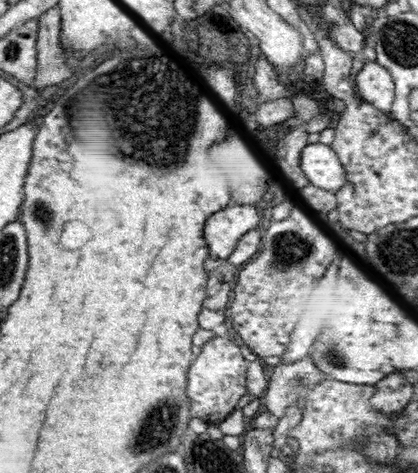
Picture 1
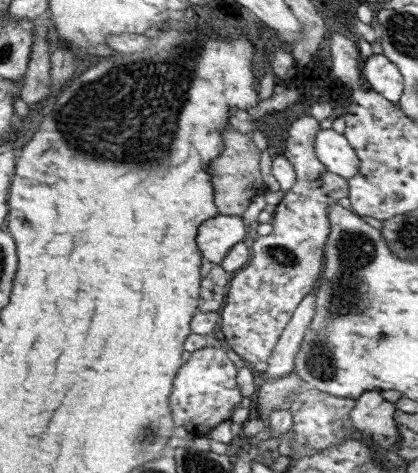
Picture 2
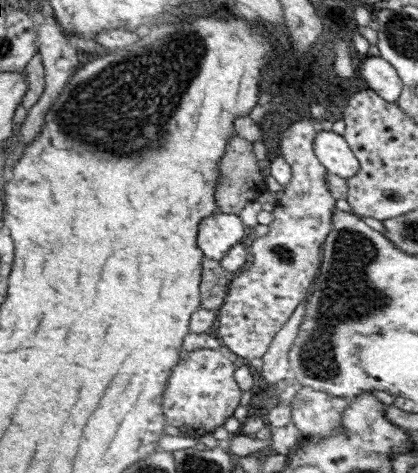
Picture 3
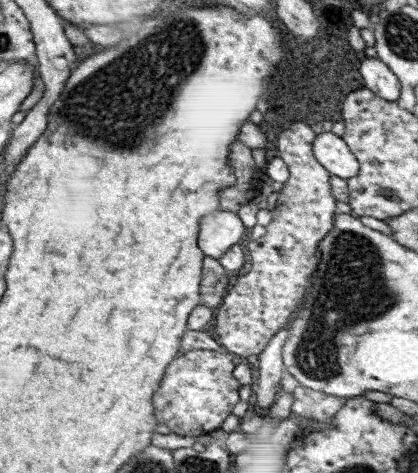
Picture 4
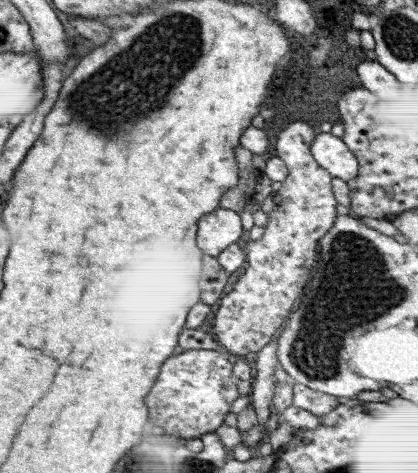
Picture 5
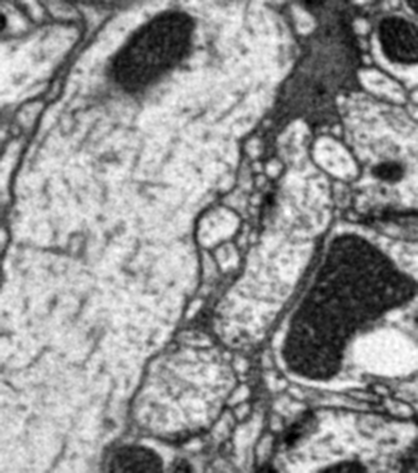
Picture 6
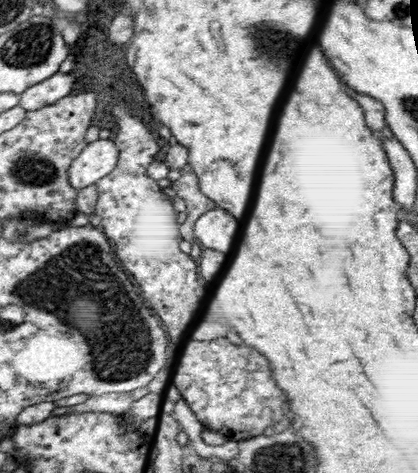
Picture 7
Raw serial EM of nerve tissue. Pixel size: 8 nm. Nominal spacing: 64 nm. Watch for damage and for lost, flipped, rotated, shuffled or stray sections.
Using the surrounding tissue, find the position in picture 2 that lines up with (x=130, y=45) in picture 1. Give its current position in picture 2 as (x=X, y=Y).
(x=119, y=56)

